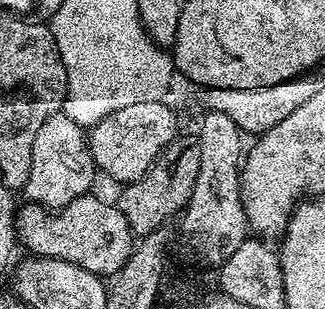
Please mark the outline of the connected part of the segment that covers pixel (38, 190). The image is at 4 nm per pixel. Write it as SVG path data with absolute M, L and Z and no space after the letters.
M59 112L44 120L44 124L40 124L40 132L36 132L36 140L32 144L32 172L28 172L24 187L25 201L51 212L63 210L65 206L72 204L72 200L91 193L93 186L90 185L94 182L94 174L96 175L96 167L90 155L87 131L66 113Z

